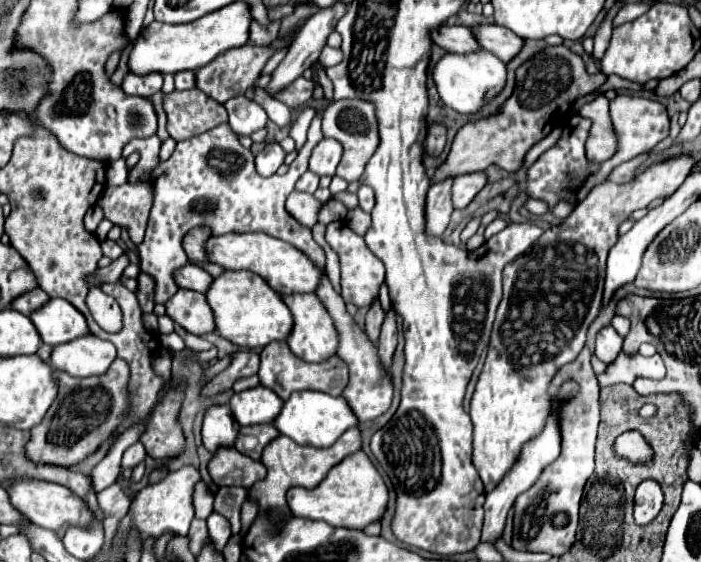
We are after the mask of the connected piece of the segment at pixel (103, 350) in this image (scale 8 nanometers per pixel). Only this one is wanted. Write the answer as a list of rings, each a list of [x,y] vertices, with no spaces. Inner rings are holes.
[[[94,335],[78,337],[70,343],[56,345],[50,355],[54,369],[66,371],[74,377],[102,375],[116,357],[116,347],[110,341],[102,341]]]

